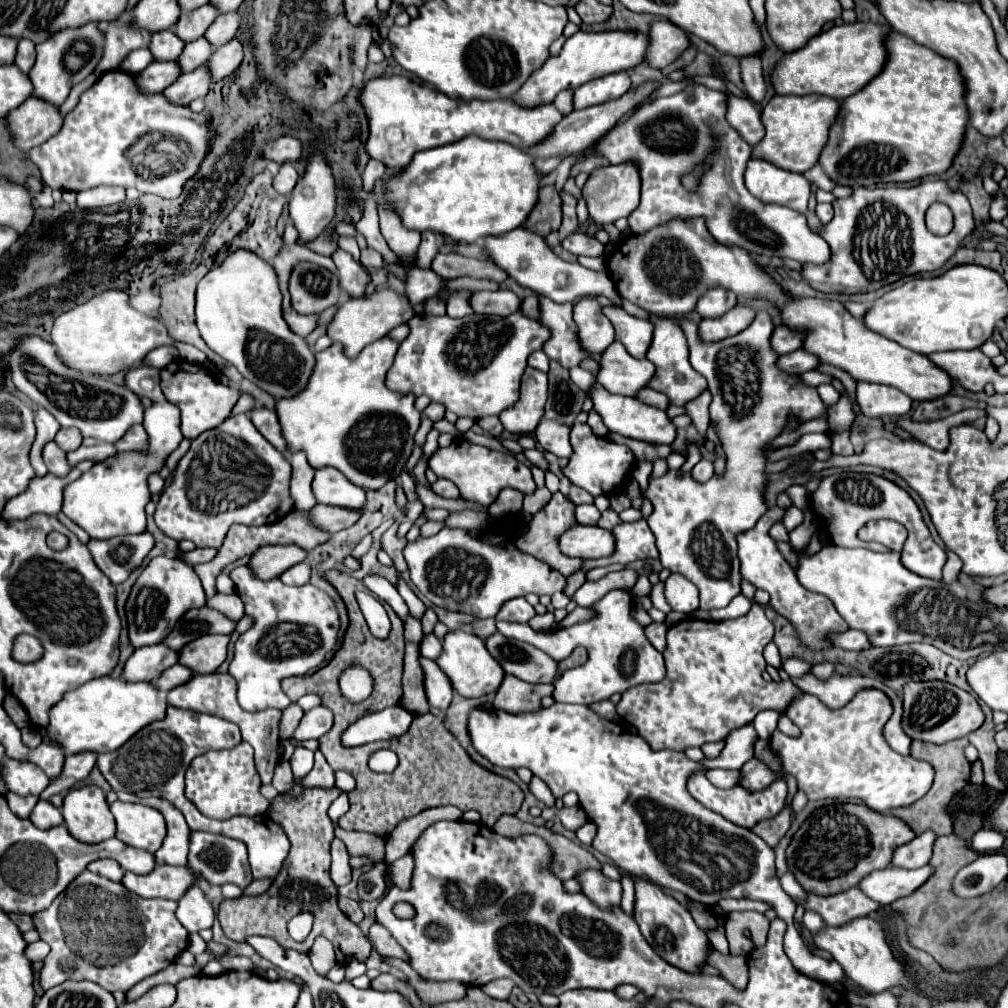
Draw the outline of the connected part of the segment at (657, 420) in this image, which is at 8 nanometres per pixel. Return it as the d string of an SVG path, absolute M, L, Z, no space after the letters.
M598 382L586 394L594 402L594 410L602 416L602 422L610 432L618 432L618 434L622 434L626 438L644 440L644 442L656 442L656 444L672 444L674 442L676 428L674 428L674 424L670 422L670 418L666 416L664 410L654 408L654 406L646 406L636 398L606 392L606 388L602 388Z

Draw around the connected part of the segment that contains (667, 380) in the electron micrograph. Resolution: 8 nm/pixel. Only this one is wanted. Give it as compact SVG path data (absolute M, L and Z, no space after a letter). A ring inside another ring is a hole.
M656 318L654 322L654 340L646 358L656 366L656 374L650 382L650 388L664 392L672 404L684 406L686 402L698 398L706 390L706 378L698 374L688 362L688 342L682 328L674 318Z

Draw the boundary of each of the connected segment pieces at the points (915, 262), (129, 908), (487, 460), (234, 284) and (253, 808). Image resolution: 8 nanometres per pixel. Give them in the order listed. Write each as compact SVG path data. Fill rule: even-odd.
M928 180L908 188L856 188L850 198L834 202L834 218L819 231L830 246L830 260L826 264L802 264L800 274L808 286L824 294L874 292L904 276L942 268L964 238L974 232L974 226L968 198L962 192L952 192L944 180ZM934 202L944 202L954 212L954 230L946 236L932 234L924 224L924 214ZM860 212L862 232L858 232Z
M90 870L82 872L54 902L48 910L34 914L34 926L40 938L50 944L50 954L40 970L40 984L44 990L62 984L64 980L92 980L102 988L114 992L128 992L140 980L164 970L176 962L178 954L188 946L188 932L176 918L178 904L174 900L146 900L126 890L120 882L112 882Z
M456 438L448 448L438 448L432 454L432 458L428 460L428 468L438 478L452 480L458 486L462 498L474 500L484 506L490 506L496 500L496 496L500 494L500 490L504 490L504 488L516 488L524 494L532 494L536 490L530 468L526 464L518 462L510 454L496 452L496 450L484 448L484 446L472 444L468 440L462 440L462 438Z
M236 250L218 268L210 270L198 284L196 290L196 326L204 342L226 362L236 366L236 370L254 382L258 388L268 392L274 400L290 398L306 388L314 372L314 352L308 342L298 334L288 330L282 318L282 294L278 290L278 280L274 268L248 250Z
M240 742L230 750L210 750L192 760L186 772L186 796L204 816L224 820L238 814L262 814L268 800L260 796L260 776L254 768L254 750L250 744ZM232 796L232 798L230 798ZM202 800L202 802L200 802Z

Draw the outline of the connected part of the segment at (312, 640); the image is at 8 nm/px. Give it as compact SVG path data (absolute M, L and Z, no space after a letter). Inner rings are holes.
M238 566L230 572L230 578L234 580L236 592L242 596L242 602L246 606L246 614L256 618L256 624L244 632L234 650L234 660L230 662L230 674L238 682L238 702L248 712L258 712L266 708L278 708L284 710L290 706L290 698L282 692L280 682L288 676L302 676L310 670L322 668L334 654L336 642L338 642L338 630L340 630L340 616L336 610L334 600L314 584L304 586L286 586L282 580L260 580L254 576L254 570L250 566Z

